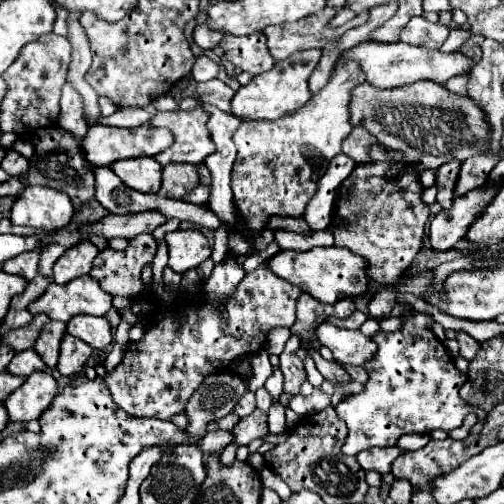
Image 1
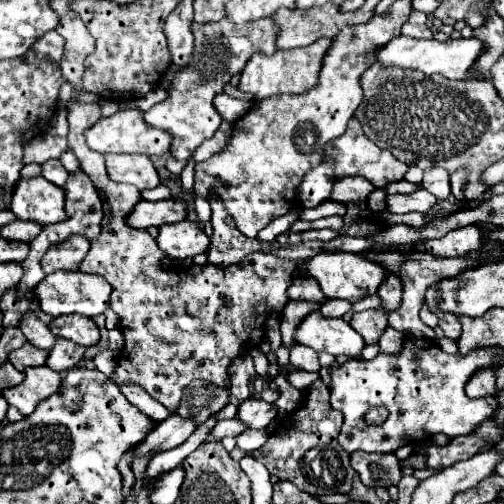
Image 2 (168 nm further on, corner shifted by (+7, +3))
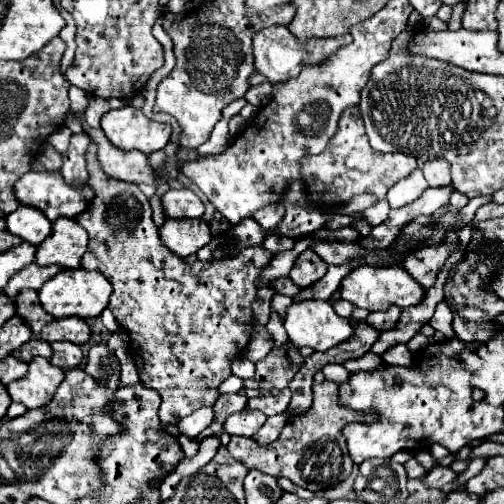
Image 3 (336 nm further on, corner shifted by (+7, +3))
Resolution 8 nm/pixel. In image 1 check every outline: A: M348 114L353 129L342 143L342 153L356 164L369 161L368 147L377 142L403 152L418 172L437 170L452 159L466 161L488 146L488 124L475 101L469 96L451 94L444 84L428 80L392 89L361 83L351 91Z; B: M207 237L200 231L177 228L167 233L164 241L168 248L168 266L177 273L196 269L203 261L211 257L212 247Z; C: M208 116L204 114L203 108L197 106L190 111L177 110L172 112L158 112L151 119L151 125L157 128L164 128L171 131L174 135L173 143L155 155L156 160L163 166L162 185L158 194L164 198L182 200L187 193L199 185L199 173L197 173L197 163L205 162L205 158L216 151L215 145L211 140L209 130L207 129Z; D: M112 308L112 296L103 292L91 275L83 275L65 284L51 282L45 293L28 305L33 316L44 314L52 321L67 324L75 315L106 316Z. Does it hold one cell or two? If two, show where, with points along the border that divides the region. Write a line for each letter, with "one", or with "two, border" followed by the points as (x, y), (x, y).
A: two, border (353, 126), (361, 126), (378, 141)
B: one
C: two, border (195, 164), (193, 162), (169, 162), (163, 166)
D: one

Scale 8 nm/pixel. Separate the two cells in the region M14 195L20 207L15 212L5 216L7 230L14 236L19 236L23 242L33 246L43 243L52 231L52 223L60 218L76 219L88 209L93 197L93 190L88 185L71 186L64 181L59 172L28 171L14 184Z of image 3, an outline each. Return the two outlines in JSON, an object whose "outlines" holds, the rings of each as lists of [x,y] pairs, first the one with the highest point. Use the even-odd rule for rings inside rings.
{"outlines":[[[[28,171],[14,184],[14,195],[20,205],[36,208],[42,212],[45,219],[53,223],[60,218],[76,219],[78,215],[88,209],[93,197],[93,190],[88,185],[82,187],[71,186],[64,181],[59,172]]],[[[21,205],[15,212],[5,216],[7,230],[33,246],[43,243],[52,231],[52,223],[36,208]]]]}

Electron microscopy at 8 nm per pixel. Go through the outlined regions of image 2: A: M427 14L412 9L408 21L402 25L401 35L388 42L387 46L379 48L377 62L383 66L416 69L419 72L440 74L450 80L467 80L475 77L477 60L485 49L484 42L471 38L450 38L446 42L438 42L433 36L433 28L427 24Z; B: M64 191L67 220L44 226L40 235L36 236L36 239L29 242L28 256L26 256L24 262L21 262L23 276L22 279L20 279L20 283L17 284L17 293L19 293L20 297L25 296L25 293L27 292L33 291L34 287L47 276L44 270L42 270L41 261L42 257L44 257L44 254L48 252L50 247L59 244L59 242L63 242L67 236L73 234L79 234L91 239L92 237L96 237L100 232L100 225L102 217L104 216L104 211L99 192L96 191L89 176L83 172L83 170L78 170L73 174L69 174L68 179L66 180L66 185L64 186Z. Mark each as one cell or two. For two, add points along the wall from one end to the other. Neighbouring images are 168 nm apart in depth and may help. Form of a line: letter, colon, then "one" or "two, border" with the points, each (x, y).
A: two, border (401, 35), (404, 34), (418, 38), (433, 37)
B: one

